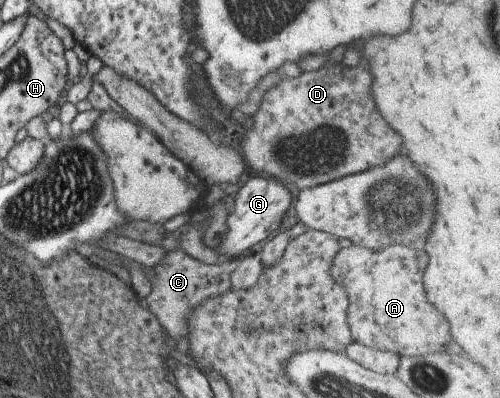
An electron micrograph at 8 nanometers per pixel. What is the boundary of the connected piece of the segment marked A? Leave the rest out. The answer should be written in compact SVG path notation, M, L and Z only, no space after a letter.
M396 243L379 251L353 245L341 249L332 263L332 276L347 290L347 325L354 340L364 346L391 350L401 356L439 352L451 340L447 318L427 300L423 272L427 254Z

